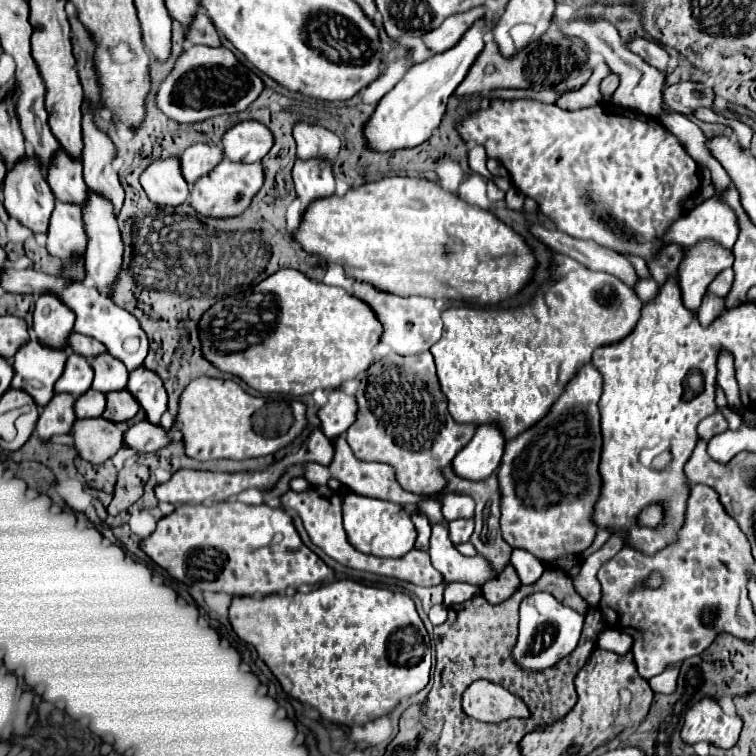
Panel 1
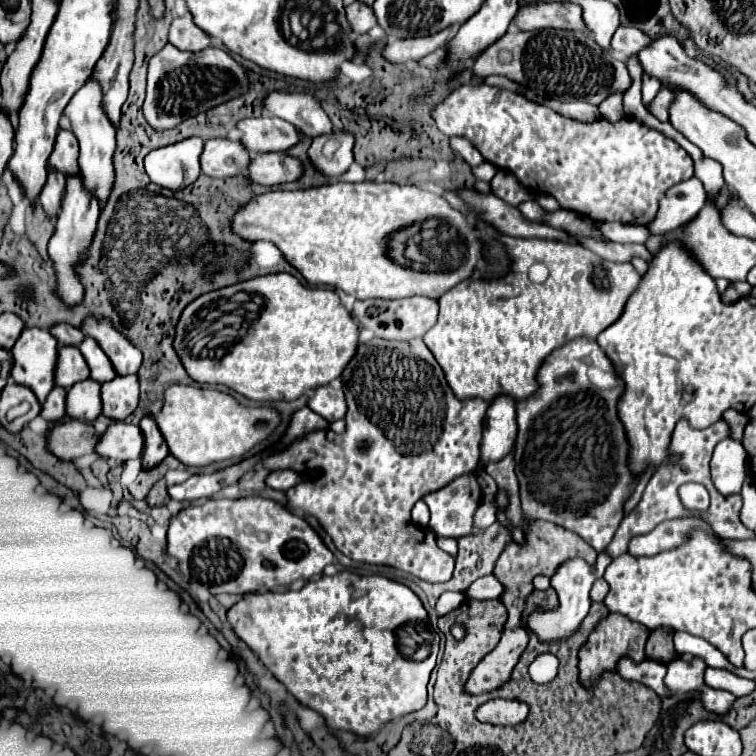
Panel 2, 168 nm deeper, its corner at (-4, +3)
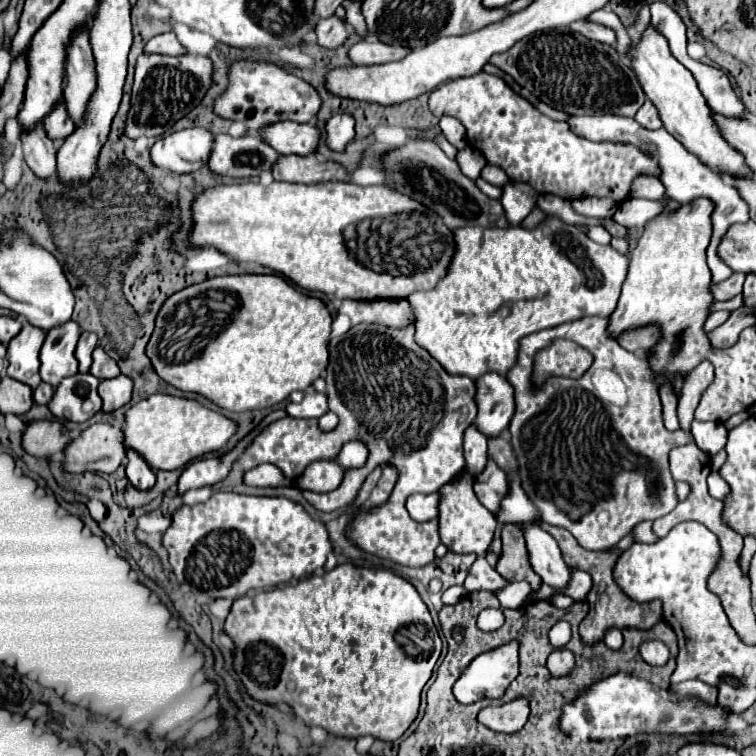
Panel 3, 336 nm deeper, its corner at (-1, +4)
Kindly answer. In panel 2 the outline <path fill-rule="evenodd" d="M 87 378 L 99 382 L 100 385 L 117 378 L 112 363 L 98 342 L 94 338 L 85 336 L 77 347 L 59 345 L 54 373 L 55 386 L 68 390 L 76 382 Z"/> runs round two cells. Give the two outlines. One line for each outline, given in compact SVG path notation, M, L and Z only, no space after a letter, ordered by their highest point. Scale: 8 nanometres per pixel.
M85 336L83 342L77 348L80 349L86 364L88 364L89 378L92 381L99 382L101 385L104 382L112 381L113 378L117 378L116 371L113 370L108 356L104 354L94 338Z
M59 345L54 373L54 384L68 390L76 382L87 380L90 370L80 349L76 346Z

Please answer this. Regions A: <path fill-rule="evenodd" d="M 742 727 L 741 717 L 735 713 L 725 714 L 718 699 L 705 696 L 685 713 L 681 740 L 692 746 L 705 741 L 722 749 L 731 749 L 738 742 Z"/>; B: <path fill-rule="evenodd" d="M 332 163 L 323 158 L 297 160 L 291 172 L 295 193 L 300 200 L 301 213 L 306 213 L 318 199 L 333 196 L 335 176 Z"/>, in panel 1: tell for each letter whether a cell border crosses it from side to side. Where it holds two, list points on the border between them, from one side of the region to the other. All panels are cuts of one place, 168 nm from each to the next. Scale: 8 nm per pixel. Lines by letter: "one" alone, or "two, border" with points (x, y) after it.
A: one
B: one

